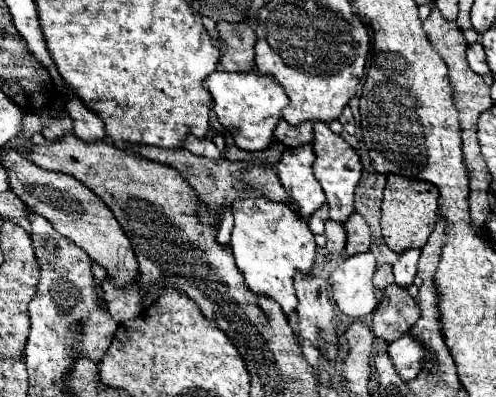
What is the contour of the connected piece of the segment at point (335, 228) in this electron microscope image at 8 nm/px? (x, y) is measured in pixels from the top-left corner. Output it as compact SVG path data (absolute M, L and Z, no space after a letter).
M327 221L325 223L325 237L327 237L327 249L331 253L341 253L345 249L345 229L337 221Z

